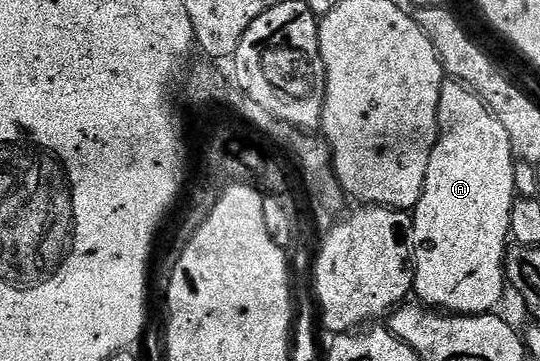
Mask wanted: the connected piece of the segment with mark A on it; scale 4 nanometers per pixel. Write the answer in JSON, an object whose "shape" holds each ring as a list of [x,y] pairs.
{"shape":[[[444,79],[439,103],[439,140],[429,158],[425,186],[413,209],[409,233],[415,273],[413,292],[423,299],[426,307],[461,316],[482,316],[496,311],[505,287],[505,261],[511,235],[509,214],[517,199],[513,178],[516,163],[509,130],[497,122],[483,99],[466,84]]]}

